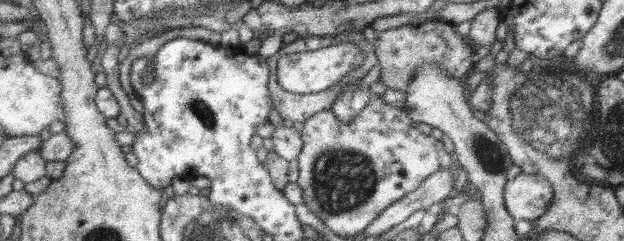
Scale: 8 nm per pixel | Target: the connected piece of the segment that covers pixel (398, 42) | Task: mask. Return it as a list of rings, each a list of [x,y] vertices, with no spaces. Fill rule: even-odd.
[[[432,17],[416,26],[405,24],[377,34],[375,48],[381,66],[380,79],[388,88],[399,89],[402,93],[407,91],[409,81],[422,64],[438,64],[448,77],[463,79],[475,63],[475,46],[440,18]]]

